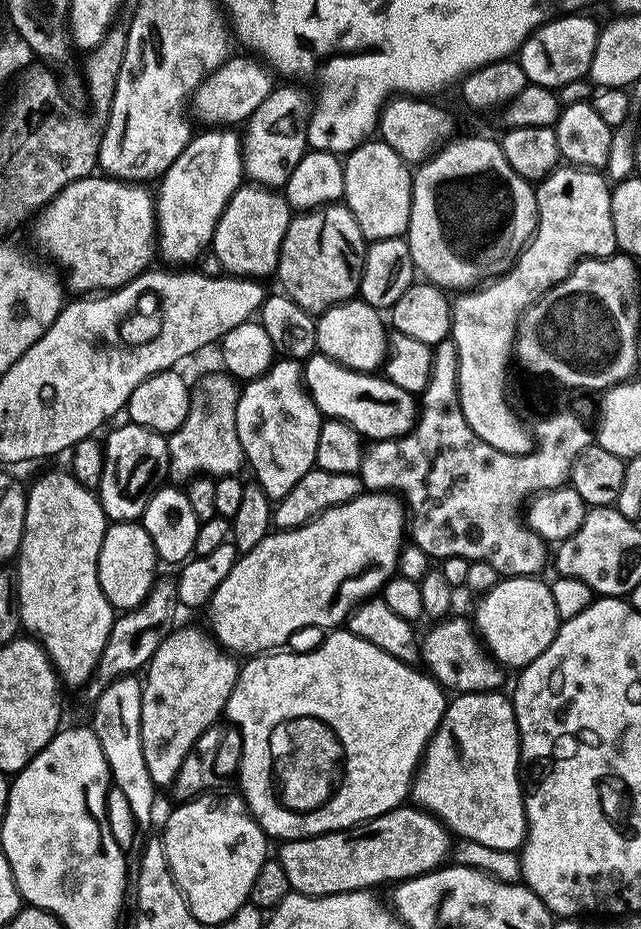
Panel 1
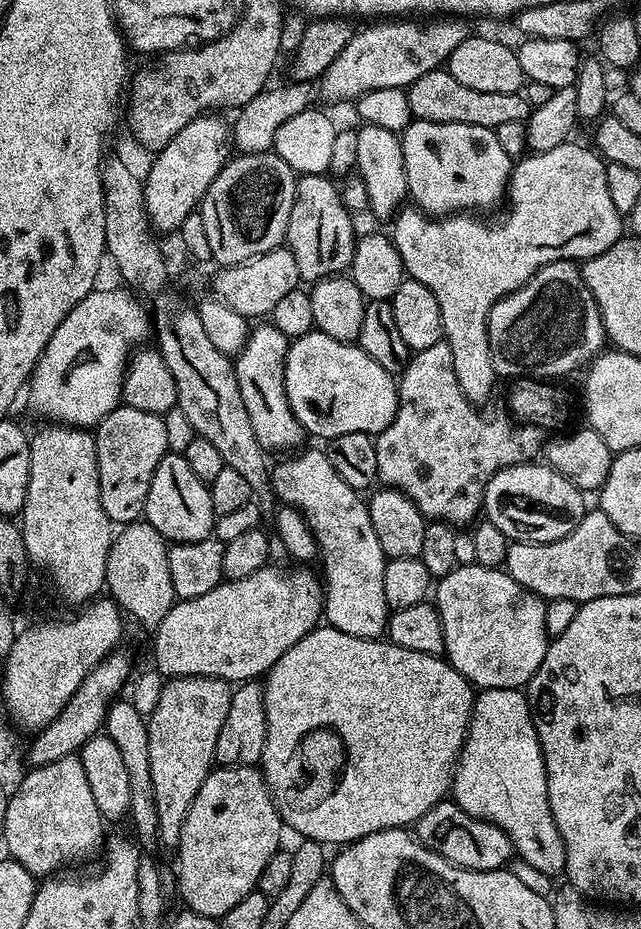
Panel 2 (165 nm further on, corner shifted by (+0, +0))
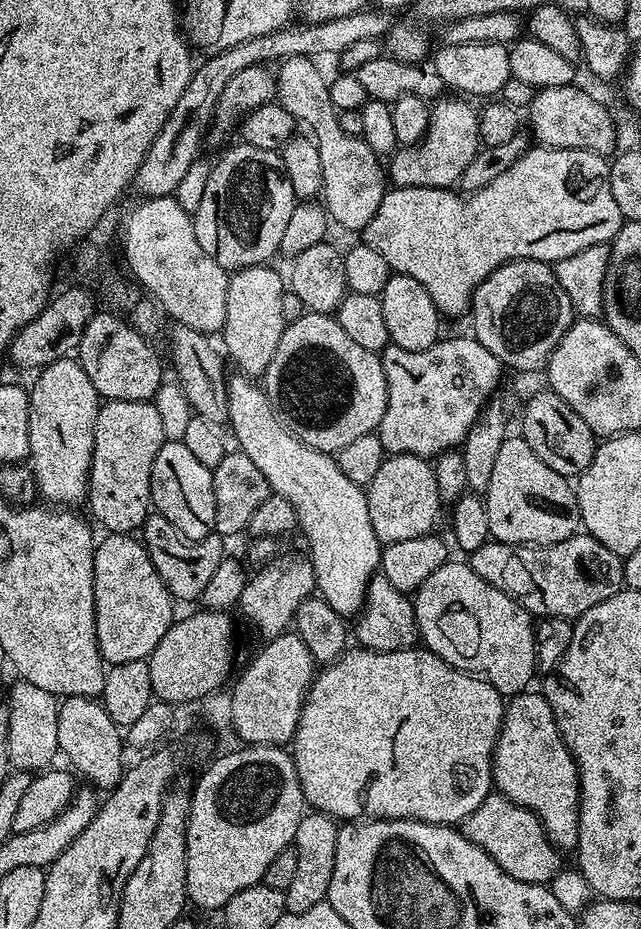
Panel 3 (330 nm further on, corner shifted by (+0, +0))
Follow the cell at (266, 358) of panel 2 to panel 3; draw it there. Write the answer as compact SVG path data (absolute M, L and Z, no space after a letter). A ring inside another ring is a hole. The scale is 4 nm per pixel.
M256 264L252 268L241 268L229 275L222 348L227 359L231 363L233 360L243 375L260 378L270 366L270 358L274 358L274 350L278 350L278 342L286 327L282 314L285 291L285 277L283 280L272 266Z

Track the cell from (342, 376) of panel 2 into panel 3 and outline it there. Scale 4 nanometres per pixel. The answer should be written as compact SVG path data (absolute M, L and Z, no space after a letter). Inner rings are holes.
M305 311L302 318L285 327L278 350L274 350L274 358L270 358L270 366L264 371L262 387L288 429L319 452L335 454L342 450L342 446L354 442L354 438L376 432L382 414L386 414L386 374L379 355L358 346L358 342L353 342L350 334L342 330L335 315L323 312Z

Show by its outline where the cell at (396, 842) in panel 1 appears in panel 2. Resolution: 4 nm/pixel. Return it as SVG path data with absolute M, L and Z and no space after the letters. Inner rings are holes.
M451 798L440 800L430 810L426 810L426 814L422 814L422 818L414 825L414 835L420 843L449 864L475 872L501 871L514 856L512 840L501 828L466 814L466 810L459 808Z

